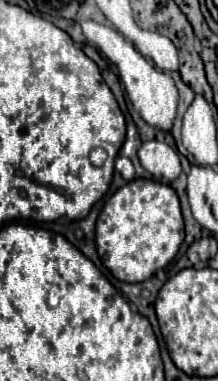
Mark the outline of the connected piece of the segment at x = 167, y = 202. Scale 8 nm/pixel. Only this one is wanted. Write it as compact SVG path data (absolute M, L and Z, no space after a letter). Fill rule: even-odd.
M133 179L113 193L97 217L95 245L101 263L119 281L137 283L163 269L179 251L183 241L183 215L177 193L151 179Z

